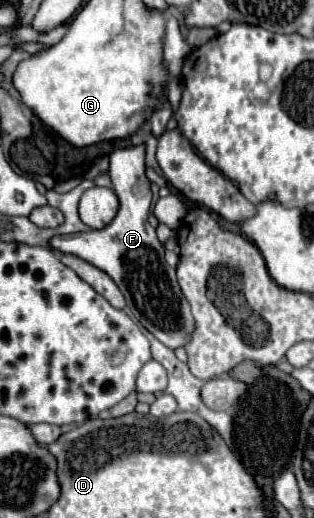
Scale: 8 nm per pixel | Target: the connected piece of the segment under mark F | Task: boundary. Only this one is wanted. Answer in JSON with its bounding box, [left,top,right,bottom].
[50,146,196,350]

